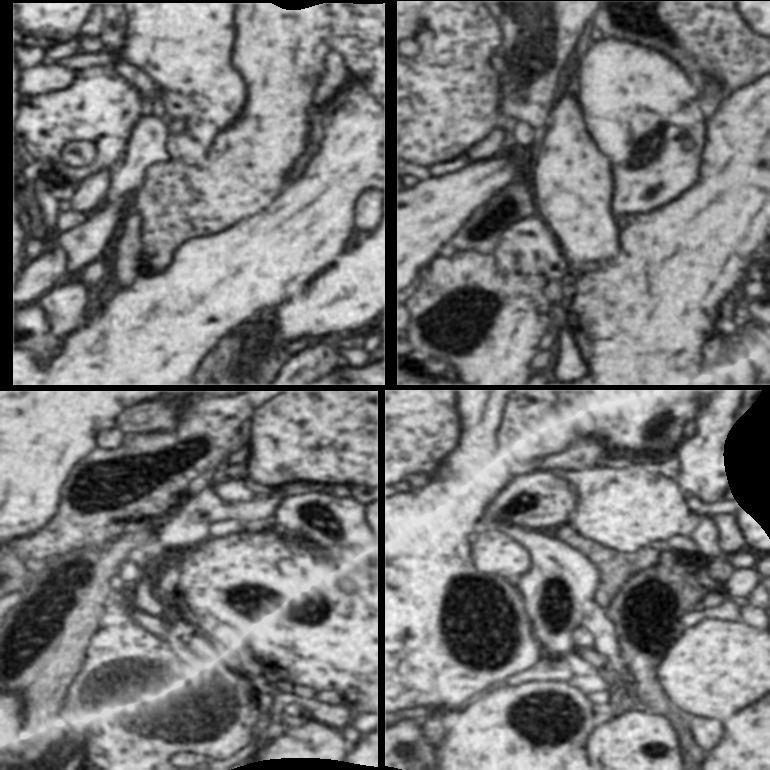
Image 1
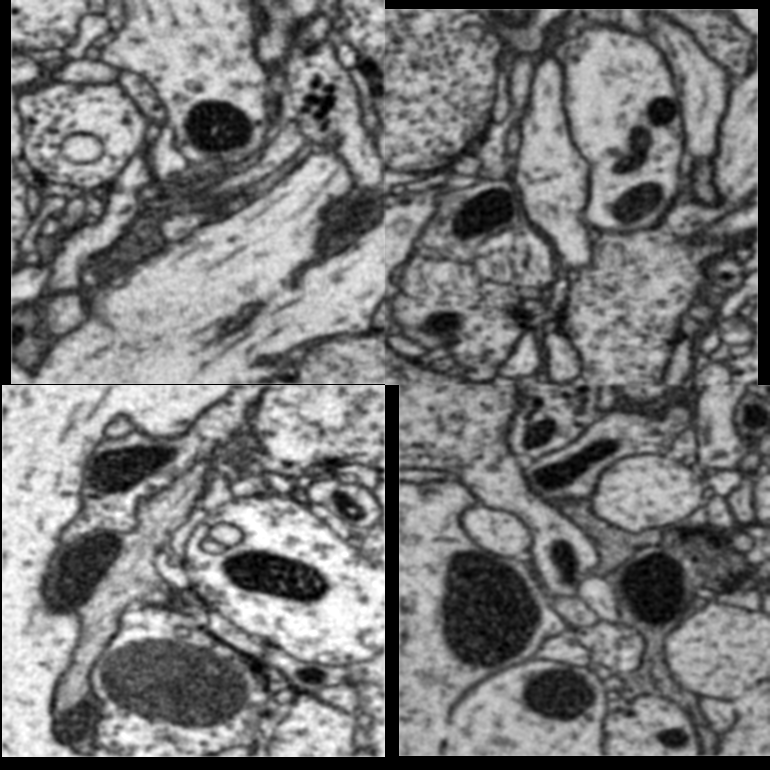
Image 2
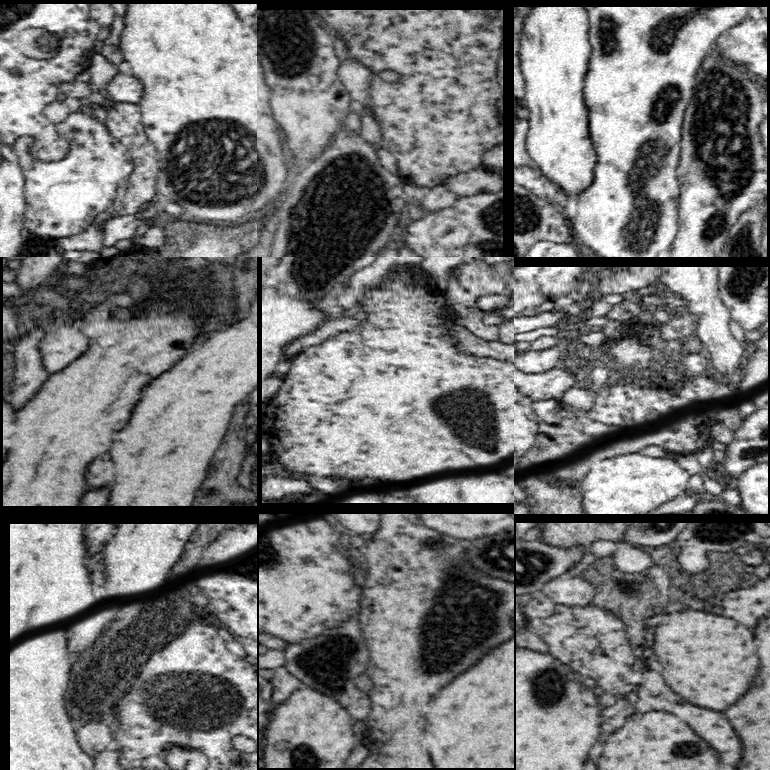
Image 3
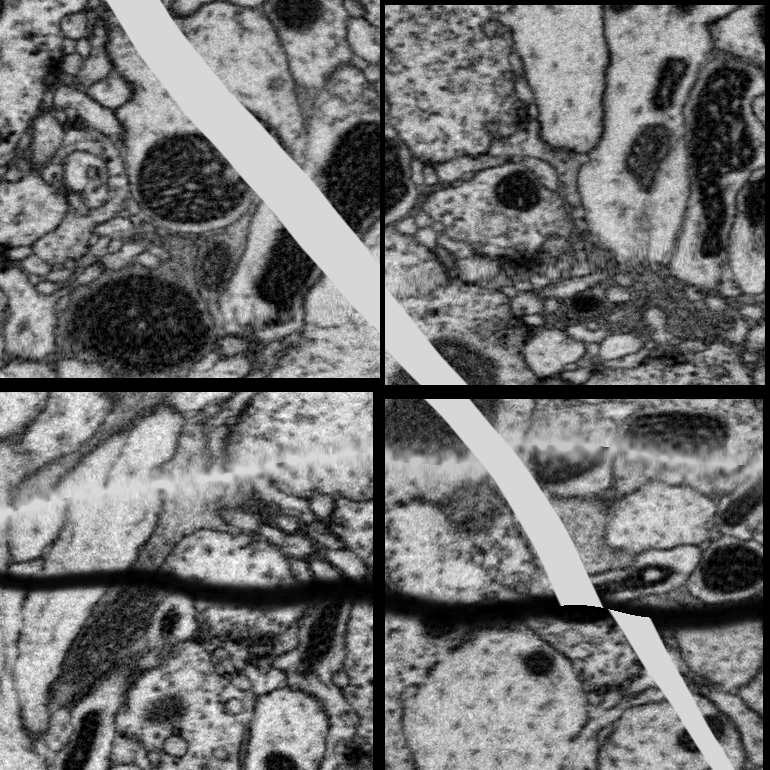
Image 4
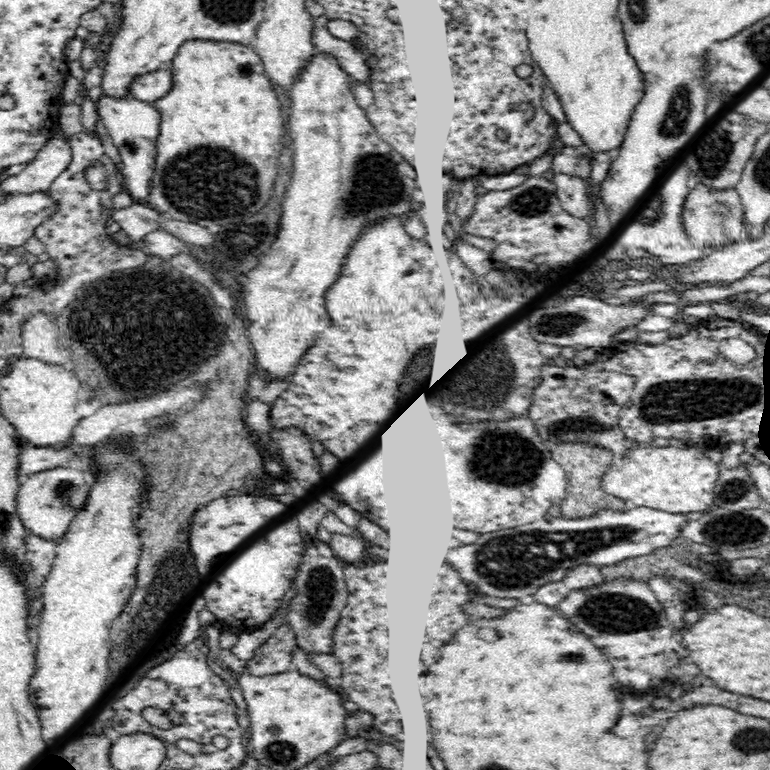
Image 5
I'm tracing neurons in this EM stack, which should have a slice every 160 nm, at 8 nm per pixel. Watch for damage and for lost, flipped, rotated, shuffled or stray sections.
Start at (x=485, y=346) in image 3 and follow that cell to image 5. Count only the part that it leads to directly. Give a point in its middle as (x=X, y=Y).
(x=587, y=321)

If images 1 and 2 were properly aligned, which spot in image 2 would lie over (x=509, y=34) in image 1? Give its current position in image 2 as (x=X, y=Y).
(x=490, y=39)

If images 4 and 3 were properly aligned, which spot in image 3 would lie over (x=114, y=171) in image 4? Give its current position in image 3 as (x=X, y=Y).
(x=145, y=167)

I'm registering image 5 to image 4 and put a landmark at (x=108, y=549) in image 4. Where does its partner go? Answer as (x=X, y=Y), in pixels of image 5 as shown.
(x=131, y=511)

